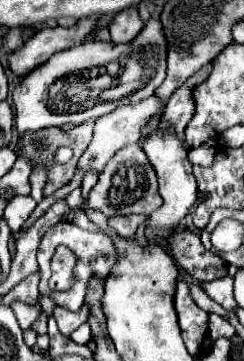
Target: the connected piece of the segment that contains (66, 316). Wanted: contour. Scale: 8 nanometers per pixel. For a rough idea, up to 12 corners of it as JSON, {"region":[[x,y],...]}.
{"region":[[56,306],[60,332],[70,336],[78,326],[88,320],[88,306],[78,312],[68,312]]}

